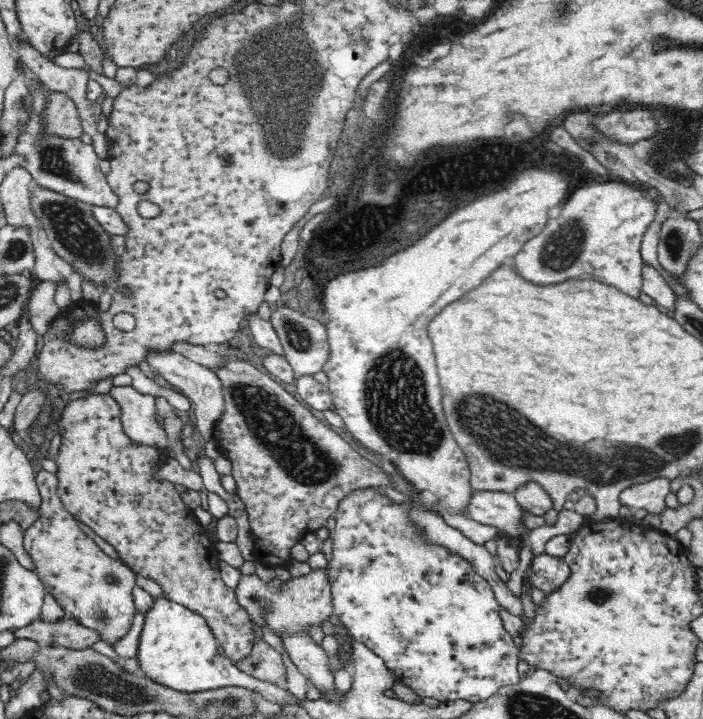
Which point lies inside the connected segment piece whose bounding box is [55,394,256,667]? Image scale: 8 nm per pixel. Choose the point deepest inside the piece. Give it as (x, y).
(104, 481)

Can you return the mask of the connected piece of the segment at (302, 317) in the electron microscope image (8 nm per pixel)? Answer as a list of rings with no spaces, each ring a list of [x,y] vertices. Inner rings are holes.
[[[280,307],[272,311],[270,323],[276,329],[282,345],[284,345],[286,357],[296,373],[296,378],[303,374],[314,375],[325,372],[330,360],[333,359],[333,352],[328,340],[328,327],[324,325],[324,322],[314,319],[312,315],[299,313],[288,307]]]

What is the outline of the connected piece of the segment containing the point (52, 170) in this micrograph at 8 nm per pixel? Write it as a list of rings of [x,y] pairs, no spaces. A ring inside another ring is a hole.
[[[47,89],[34,90],[34,118],[30,122],[29,134],[22,137],[22,141],[18,146],[17,153],[26,156],[28,160],[27,172],[33,180],[42,188],[49,192],[62,195],[68,199],[96,206],[104,206],[105,208],[114,208],[116,199],[111,192],[110,185],[107,183],[107,176],[102,174],[99,165],[101,159],[97,156],[97,152],[92,145],[84,144],[79,140],[62,140],[62,139],[42,139],[40,135],[39,116],[41,114],[41,106],[43,105],[43,96],[50,93]]]

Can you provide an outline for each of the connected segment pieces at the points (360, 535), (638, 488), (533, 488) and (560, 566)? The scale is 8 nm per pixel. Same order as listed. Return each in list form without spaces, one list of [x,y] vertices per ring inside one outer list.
[[[354,489],[347,492],[346,496],[338,501],[334,524],[336,524],[334,530],[334,560],[327,567],[329,568],[328,579],[331,585],[331,597],[336,616],[340,617],[354,641],[360,642],[374,655],[382,659],[384,666],[392,674],[393,685],[400,684],[398,680],[418,680],[418,682],[402,682],[402,684],[410,686],[410,689],[421,697],[429,696],[441,701],[462,699],[477,703],[496,695],[502,688],[521,682],[520,672],[517,670],[520,650],[514,644],[508,630],[504,628],[504,622],[502,622],[502,616],[500,616],[502,608],[490,583],[478,574],[478,567],[462,553],[430,539],[425,525],[418,523],[410,505],[398,504],[394,498],[390,498],[382,489]]]
[[[654,480],[646,484],[636,484],[620,494],[620,504],[628,506],[631,510],[644,508],[659,517],[664,510],[668,510],[666,498],[670,494],[669,483],[665,480]]]
[[[534,479],[520,483],[512,493],[524,512],[527,511],[529,514],[544,516],[544,514],[548,514],[555,509],[556,503],[554,503],[550,493]]]
[[[542,553],[534,558],[531,582],[534,587],[546,594],[558,592],[572,576],[570,565],[562,558]]]

